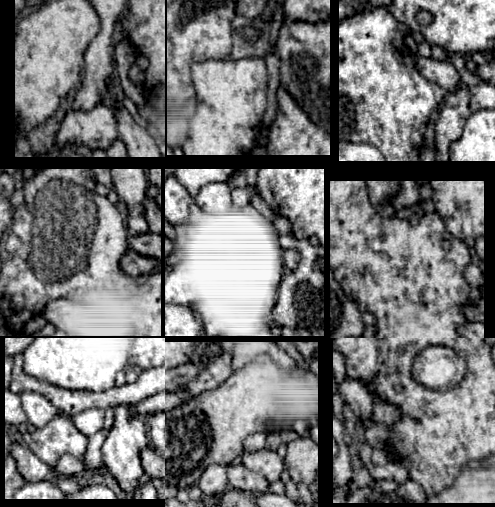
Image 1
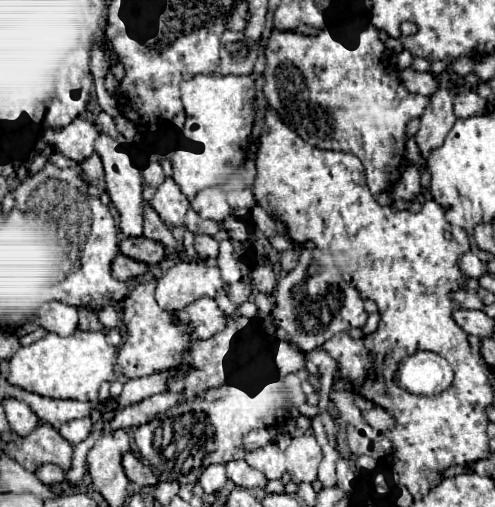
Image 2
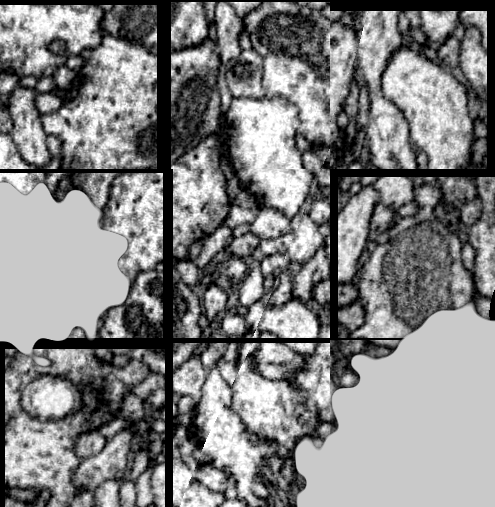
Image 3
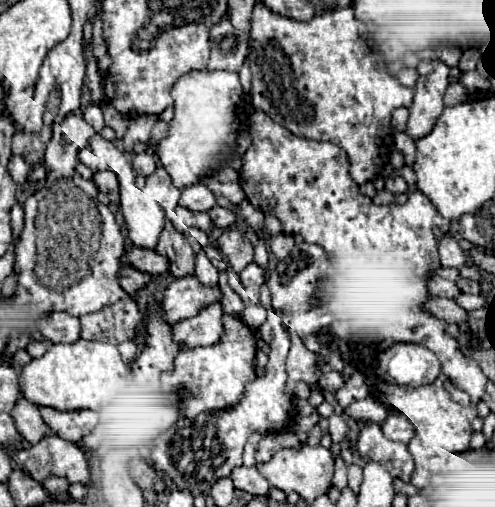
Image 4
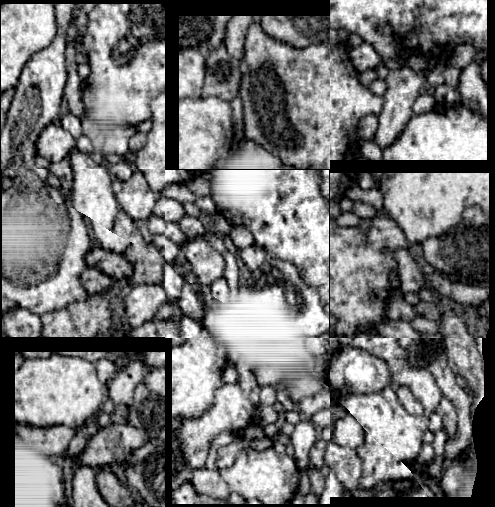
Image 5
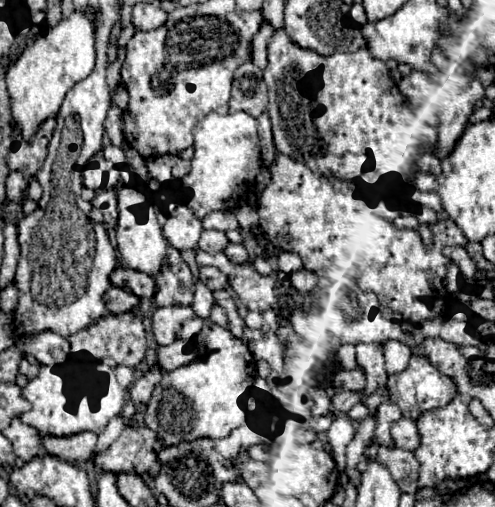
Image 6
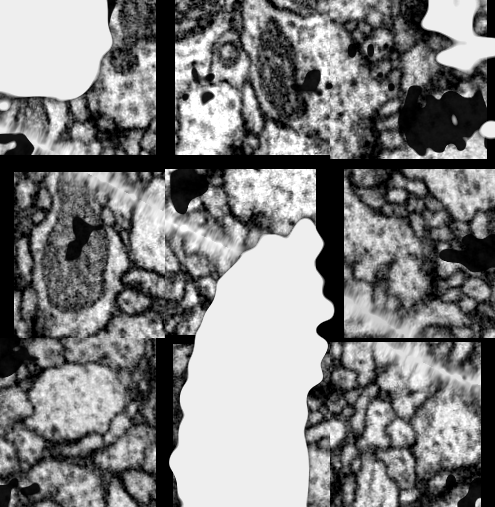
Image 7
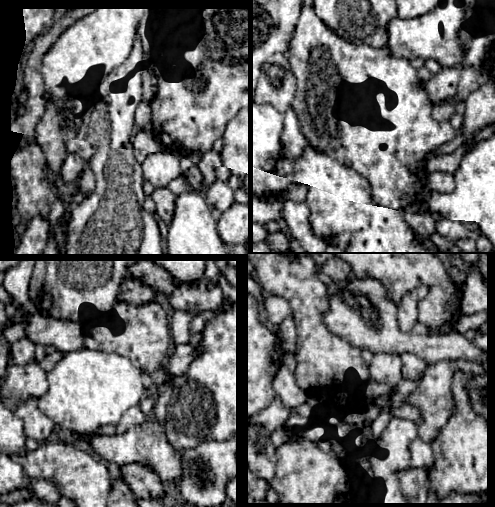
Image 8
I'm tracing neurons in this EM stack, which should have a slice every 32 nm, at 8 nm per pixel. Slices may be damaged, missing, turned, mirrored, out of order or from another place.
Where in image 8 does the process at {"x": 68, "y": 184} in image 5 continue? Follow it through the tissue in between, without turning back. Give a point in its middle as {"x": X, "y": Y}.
{"x": 165, "y": 201}

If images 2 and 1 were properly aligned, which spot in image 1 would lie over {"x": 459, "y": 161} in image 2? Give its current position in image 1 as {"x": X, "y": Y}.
{"x": 478, "y": 152}

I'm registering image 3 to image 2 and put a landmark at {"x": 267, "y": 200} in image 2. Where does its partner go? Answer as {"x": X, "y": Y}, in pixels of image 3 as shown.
{"x": 213, "y": 217}

